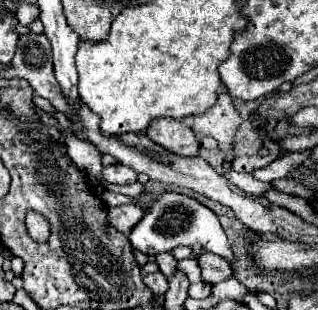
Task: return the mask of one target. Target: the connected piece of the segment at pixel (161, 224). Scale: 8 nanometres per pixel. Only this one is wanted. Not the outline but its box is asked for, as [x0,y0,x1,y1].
[130,194,236,264]

